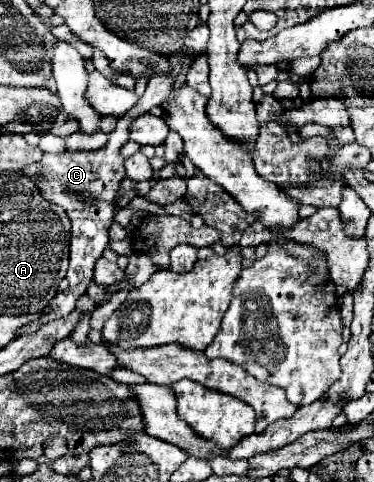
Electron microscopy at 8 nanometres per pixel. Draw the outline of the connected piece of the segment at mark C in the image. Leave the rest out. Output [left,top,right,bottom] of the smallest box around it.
[23,76,173,330]

